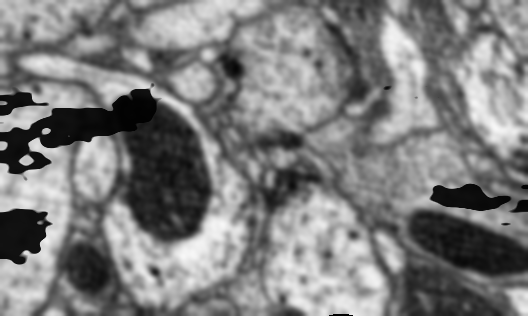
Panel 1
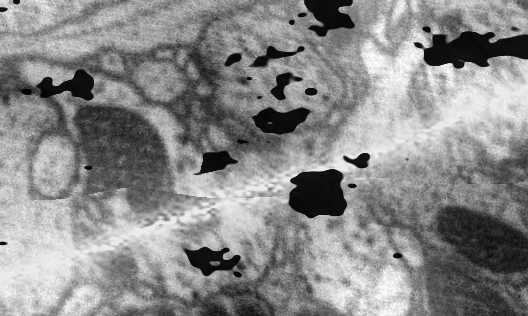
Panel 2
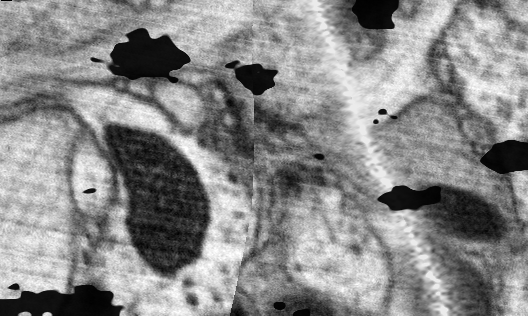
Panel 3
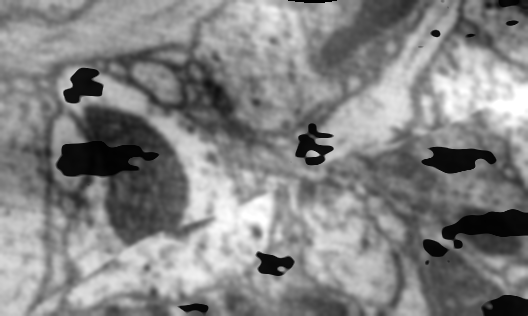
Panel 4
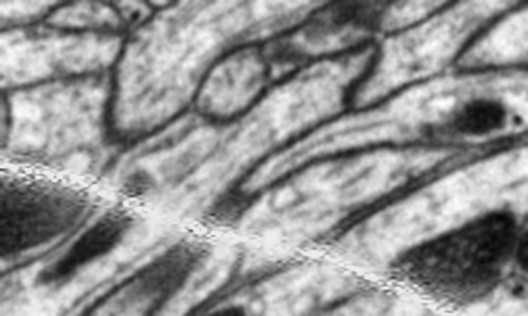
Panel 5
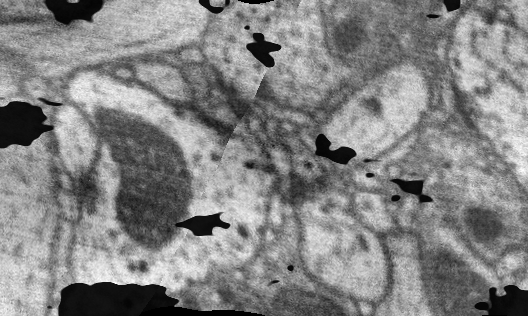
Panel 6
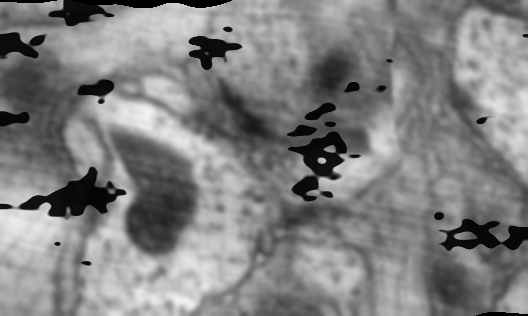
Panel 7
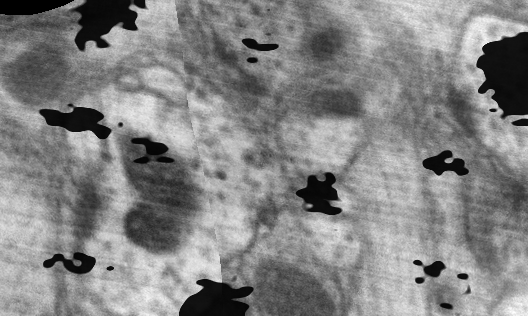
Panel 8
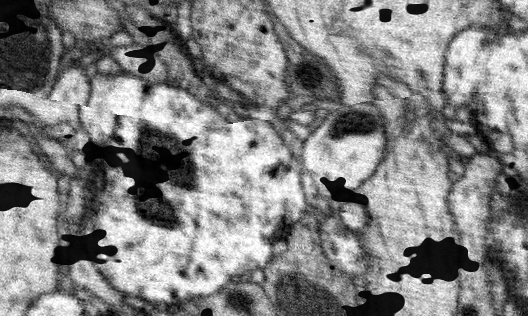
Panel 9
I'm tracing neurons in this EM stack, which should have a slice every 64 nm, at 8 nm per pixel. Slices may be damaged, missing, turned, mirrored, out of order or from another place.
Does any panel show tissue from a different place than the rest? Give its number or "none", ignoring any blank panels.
5

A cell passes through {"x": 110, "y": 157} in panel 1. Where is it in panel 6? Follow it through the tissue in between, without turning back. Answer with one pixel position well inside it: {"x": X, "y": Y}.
{"x": 78, "y": 143}

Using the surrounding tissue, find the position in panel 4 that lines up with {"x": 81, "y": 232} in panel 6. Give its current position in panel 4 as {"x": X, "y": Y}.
{"x": 68, "y": 235}

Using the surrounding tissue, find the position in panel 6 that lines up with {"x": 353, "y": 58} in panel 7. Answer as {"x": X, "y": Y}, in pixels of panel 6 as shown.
{"x": 360, "y": 33}

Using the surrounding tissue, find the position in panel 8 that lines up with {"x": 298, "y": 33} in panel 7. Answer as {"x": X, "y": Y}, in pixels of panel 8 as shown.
{"x": 296, "y": 2}

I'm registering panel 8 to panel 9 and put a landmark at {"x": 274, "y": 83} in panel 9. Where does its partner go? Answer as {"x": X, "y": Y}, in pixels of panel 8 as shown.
{"x": 282, "y": 62}

